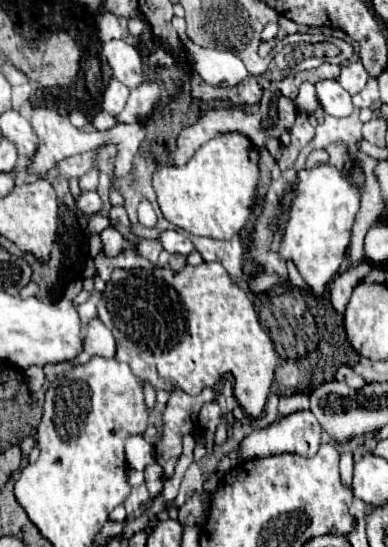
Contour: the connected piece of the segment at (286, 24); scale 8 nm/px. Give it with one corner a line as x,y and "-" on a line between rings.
281,16
277,38
283,38
283,36
287,36
287,34
291,34
291,32
307,32
307,30
311,30
311,28
309,28
309,26
301,26
301,24
297,24
297,22

